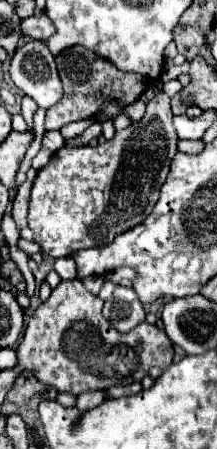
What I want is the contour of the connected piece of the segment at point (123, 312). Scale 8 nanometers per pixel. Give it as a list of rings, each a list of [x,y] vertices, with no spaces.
[[[116,286],[112,298],[104,302],[104,318],[118,332],[124,334],[124,332],[130,332],[134,326],[142,324],[145,321],[146,312],[132,288]]]

